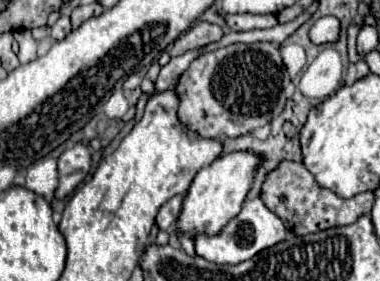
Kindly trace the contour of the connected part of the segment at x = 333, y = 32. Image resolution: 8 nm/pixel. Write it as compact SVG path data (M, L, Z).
M325 16L325 18L319 18L311 32L309 32L309 38L311 42L315 44L325 44L325 42L335 42L339 36L339 20L333 18L333 16Z

